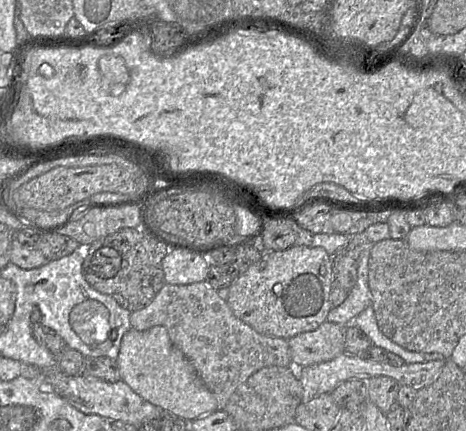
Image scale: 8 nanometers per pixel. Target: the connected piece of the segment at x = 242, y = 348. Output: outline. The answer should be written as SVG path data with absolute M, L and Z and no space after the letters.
M205 281L188 285L166 283L149 305L131 312L130 325L138 331L165 327L172 343L188 358L214 395L218 410L224 410L233 392L260 369L293 367L288 340L257 333L238 319L228 303Z

